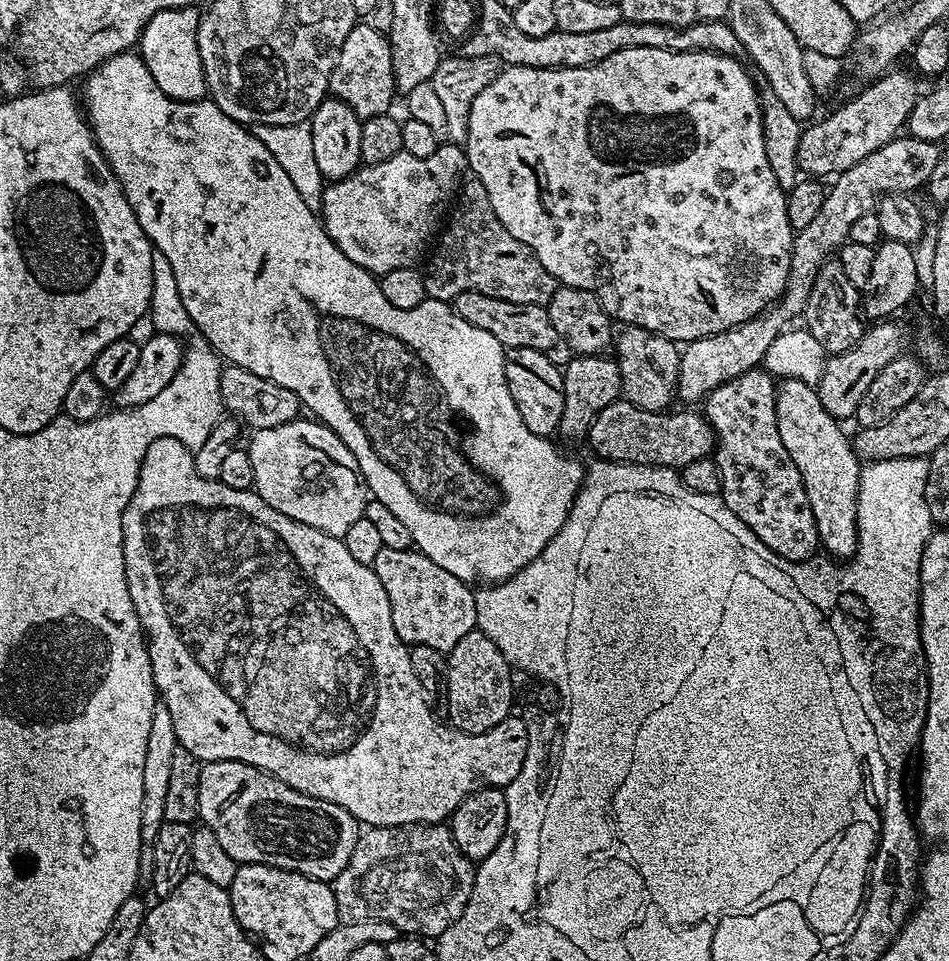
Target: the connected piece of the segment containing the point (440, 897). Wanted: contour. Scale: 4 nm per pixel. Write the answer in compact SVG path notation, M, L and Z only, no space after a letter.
M443 823L429 824L427 826L412 826L402 828L373 828L361 831L356 838L354 846L354 854L350 854L350 862L346 862L346 866L342 870L342 874L338 874L332 889L334 890L334 898L338 906L338 914L340 915L340 923L349 924L350 922L362 922L363 920L380 920L383 924L393 924L397 933L411 934L417 938L438 938L452 923L459 918L462 910L466 910L466 902L472 893L472 883L476 873L474 871L473 861L460 852L458 846L452 840L451 830Z

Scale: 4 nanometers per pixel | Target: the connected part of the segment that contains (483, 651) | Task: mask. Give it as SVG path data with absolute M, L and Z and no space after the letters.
M474 630L466 634L446 653L446 690L448 686L447 723L466 736L482 734L498 722L502 722L513 711L512 675L508 659L486 638L486 634Z

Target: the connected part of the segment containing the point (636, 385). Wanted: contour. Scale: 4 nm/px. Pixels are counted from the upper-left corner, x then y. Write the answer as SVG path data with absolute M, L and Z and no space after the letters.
M628 326L624 333L617 335L614 340L614 359L620 368L620 386L623 399L630 401L634 406L651 412L662 412L673 407L672 400L677 399L676 383L678 382L678 370L680 369L680 353L677 341L667 340L662 334L651 332L645 328Z

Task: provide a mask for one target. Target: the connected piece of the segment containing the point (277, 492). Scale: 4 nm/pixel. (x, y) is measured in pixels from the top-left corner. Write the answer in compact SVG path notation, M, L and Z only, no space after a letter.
M297 418L291 420L289 424L274 426L273 428L261 428L251 433L252 441L246 444L246 451L250 458L250 466L254 466L254 491L256 495L261 496L274 510L286 514L286 518L294 518L306 526L314 526L314 530L322 530L328 536L339 536L343 538L346 530L350 530L350 526L354 526L354 522L364 519L364 507L368 505L370 493L365 485L363 476L360 475L358 462L354 458L354 454L350 454L348 447L326 425L312 418L307 418L308 420L304 419Z

